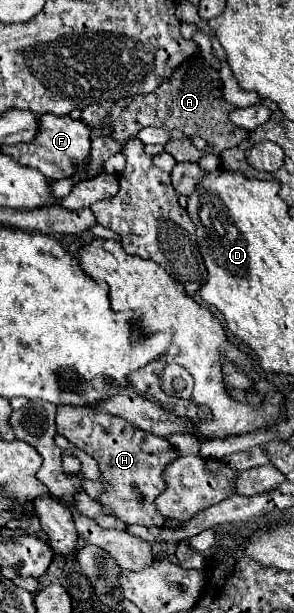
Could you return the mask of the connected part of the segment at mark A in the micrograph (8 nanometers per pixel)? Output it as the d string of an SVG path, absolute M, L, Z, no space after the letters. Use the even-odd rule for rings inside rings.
M196 57L190 61L184 61L172 75L170 81L164 81L154 93L150 95L136 95L136 97L126 97L120 101L112 103L96 103L88 105L82 109L82 121L92 129L92 169L94 171L80 171L80 177L96 177L102 173L104 161L120 151L124 147L124 139L136 135L136 127L162 127L166 131L178 129L184 133L184 139L180 141L168 141L166 143L166 153L170 153L176 161L198 161L200 157L206 155L206 151L200 151L192 145L192 137L202 137L208 143L208 153L220 155L220 151L228 147L236 147L248 137L248 131L242 127L234 127L230 123L228 113L234 111L236 107L226 103L222 99L222 81L216 69L208 65L202 57ZM102 125L112 125L114 131L112 135L100 135Z

